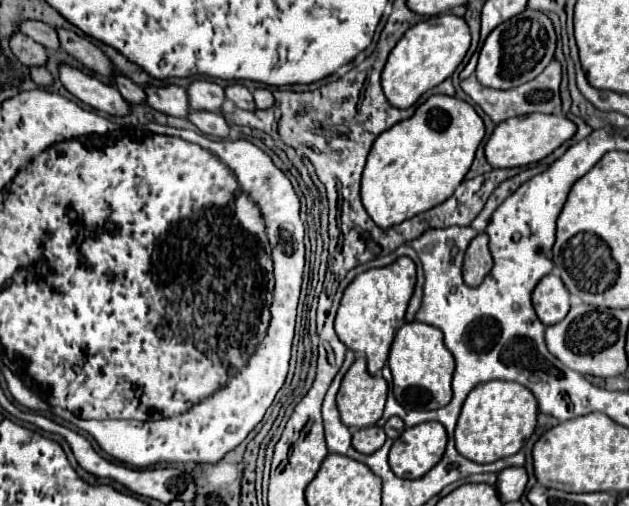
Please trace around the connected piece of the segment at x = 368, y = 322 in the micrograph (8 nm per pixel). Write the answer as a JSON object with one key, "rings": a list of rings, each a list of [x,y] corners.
{"rings":[[[399,257],[387,267],[369,269],[357,275],[343,293],[335,317],[337,337],[349,349],[353,349],[357,356],[367,357],[367,369],[371,375],[377,375],[377,371],[381,371],[389,359],[389,349],[395,333],[405,323],[405,311],[413,297],[415,281],[415,263],[409,257]]]}

